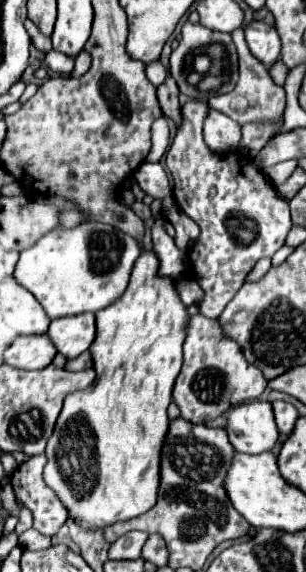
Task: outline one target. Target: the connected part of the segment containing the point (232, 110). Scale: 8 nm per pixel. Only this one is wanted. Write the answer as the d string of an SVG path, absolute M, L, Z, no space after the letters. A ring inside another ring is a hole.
M237 27L233 33L233 43L237 47L239 53L239 81L235 85L235 89L231 93L225 95L215 95L209 99L211 109L217 109L221 113L225 113L227 117L231 117L235 123L245 125L251 121L265 121L265 119L279 119L283 117L283 107L285 107L285 89L283 85L277 85L271 75L269 69L259 63L259 59L255 59L247 47L245 35L243 35L243 27Z

